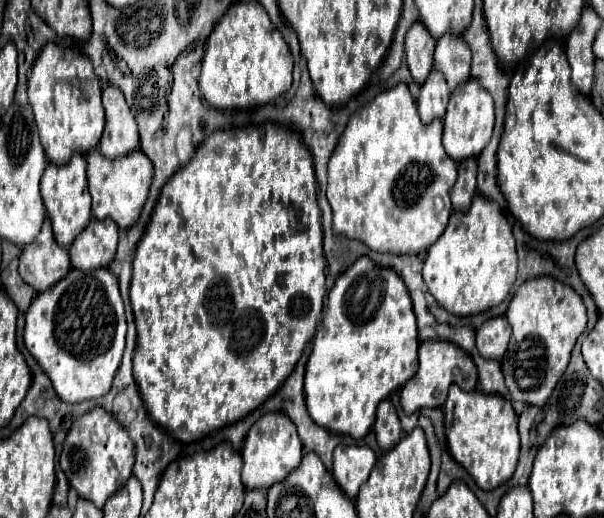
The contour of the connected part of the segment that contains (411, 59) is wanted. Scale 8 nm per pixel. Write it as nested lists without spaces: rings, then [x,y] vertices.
[[[415,22],[405,38],[405,60],[417,84],[423,84],[433,68],[433,50],[435,40],[423,26],[419,26],[419,22]]]

